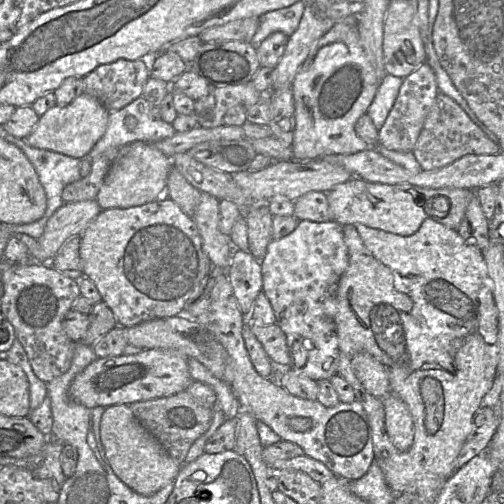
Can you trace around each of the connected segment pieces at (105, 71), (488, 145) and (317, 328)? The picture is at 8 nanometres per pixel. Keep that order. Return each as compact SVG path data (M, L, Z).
M118 60L101 65L86 75L84 93L97 99L110 114L141 97L149 78L148 60Z
M443 93L437 95L413 149L424 171L442 168L468 154L489 155L499 152L499 144L490 140L461 107Z
M298 220L290 234L271 240L259 261L262 292L272 306L275 323L286 335L291 356L290 368L314 381L329 380L338 371L336 297L339 280L349 262L343 226L334 220Z

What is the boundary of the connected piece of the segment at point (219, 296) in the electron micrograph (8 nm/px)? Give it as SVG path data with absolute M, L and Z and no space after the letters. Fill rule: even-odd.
M227 273L217 277L209 308L196 320L205 326L227 351L225 382L231 386L242 410L268 425L281 440L300 446L306 456L322 462L335 476L345 481L354 481L366 474L374 462L374 451L371 427L361 404L357 401L340 402L336 406L325 407L317 399L307 400L293 396L278 382L260 376L247 352L243 338L246 316L238 306ZM293 417L310 418L313 424L311 429L306 432L293 431L288 425Z

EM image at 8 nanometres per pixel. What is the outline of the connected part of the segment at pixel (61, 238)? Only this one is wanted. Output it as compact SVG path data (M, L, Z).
M97 200L64 203L48 219L29 262L48 264L68 239L81 236L101 210Z

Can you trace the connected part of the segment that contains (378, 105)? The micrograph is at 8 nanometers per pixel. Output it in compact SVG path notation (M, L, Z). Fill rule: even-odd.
M386 75L380 82L377 93L366 114L377 130L384 125L399 93L404 78Z

